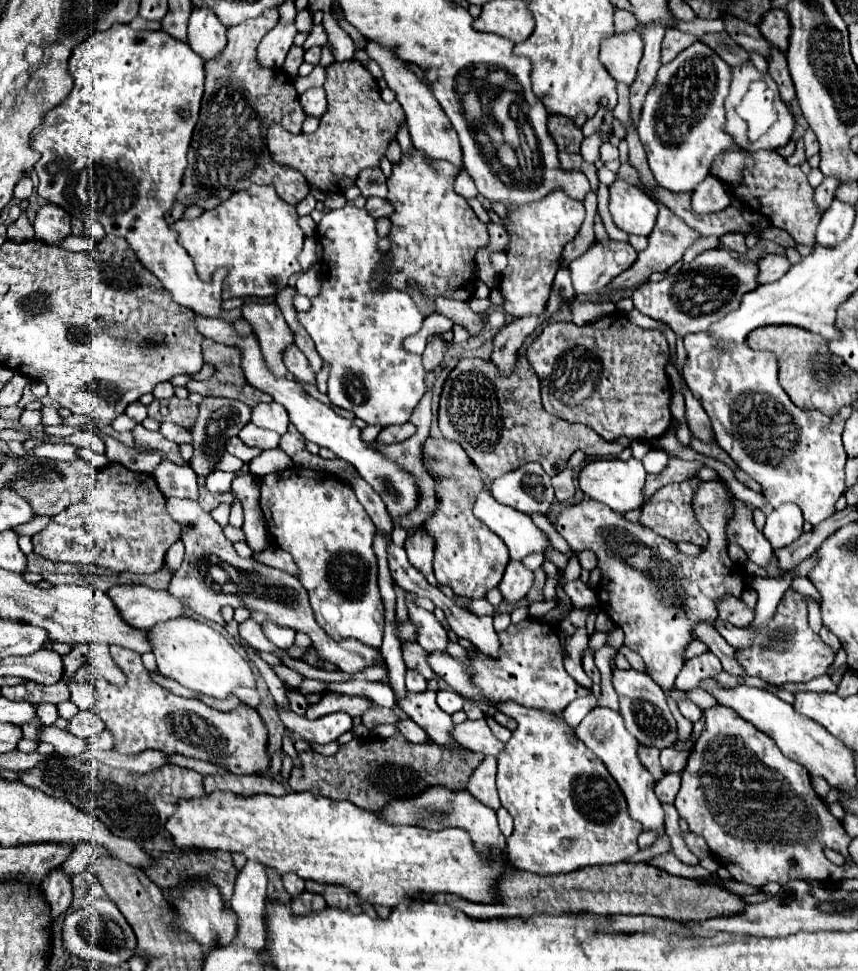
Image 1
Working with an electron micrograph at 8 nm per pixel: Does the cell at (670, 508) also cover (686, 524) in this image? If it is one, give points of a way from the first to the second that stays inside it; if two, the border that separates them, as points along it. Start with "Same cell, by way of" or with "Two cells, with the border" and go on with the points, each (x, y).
Same cell, by way of (672, 521)

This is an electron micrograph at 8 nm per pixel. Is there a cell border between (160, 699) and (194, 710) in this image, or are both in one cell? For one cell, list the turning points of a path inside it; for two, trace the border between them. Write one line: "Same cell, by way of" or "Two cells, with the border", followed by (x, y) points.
Same cell, by way of (176, 708)

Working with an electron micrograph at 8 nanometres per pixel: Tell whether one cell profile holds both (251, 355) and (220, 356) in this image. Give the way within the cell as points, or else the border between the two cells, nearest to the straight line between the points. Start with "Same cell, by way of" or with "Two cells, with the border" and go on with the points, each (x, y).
Two cells, with the border (205, 338), (212, 339), (212, 341), (223, 346), (238, 348), (239, 354), (241, 354), (241, 368), (246, 381), (255, 390), (265, 393)

